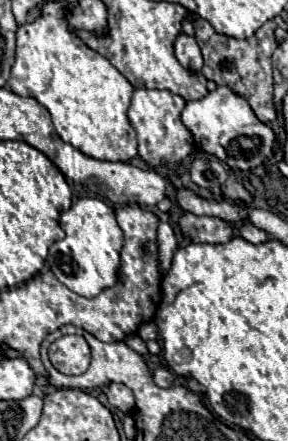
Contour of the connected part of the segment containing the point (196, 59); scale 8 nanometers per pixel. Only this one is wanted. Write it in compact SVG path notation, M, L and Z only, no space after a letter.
M179 33L177 41L175 41L175 57L191 73L199 73L199 69L203 65L203 57L201 57L197 41L185 33Z

